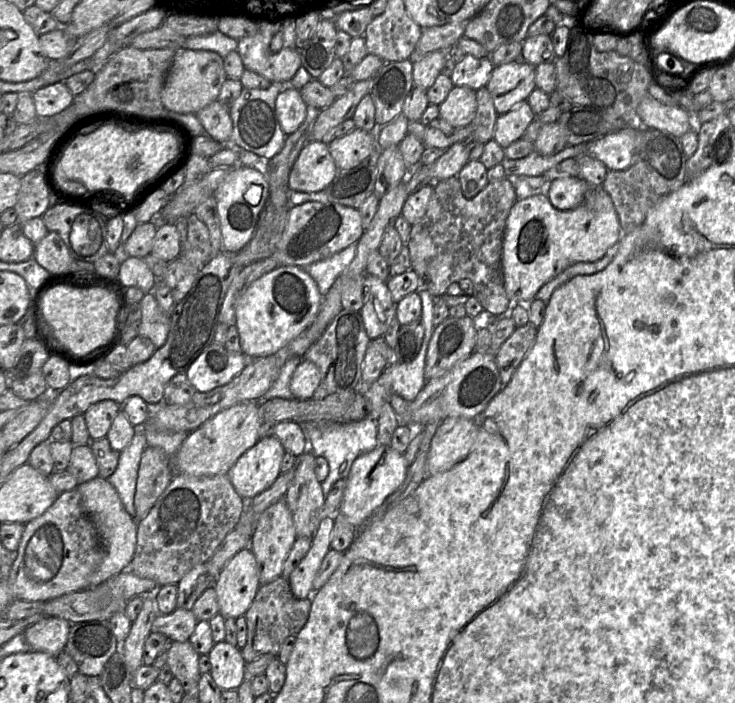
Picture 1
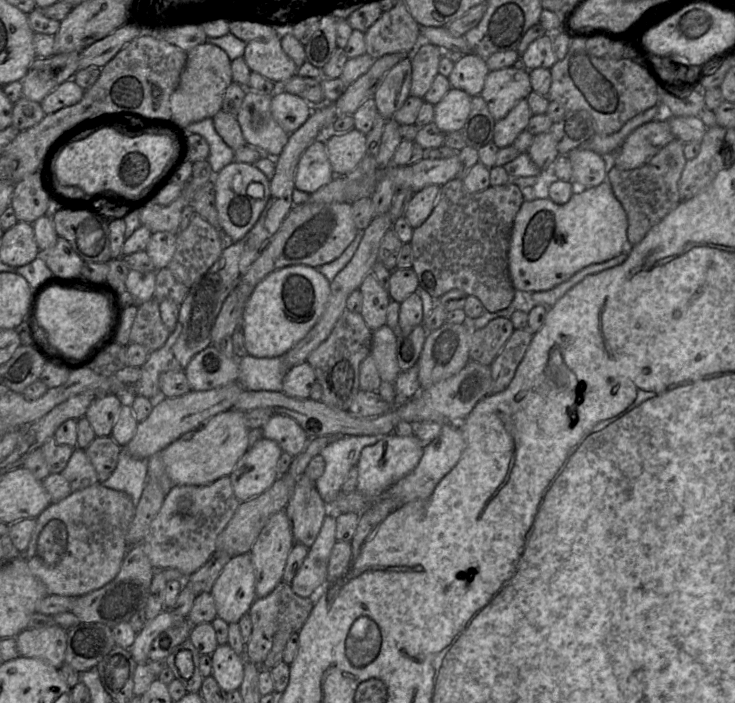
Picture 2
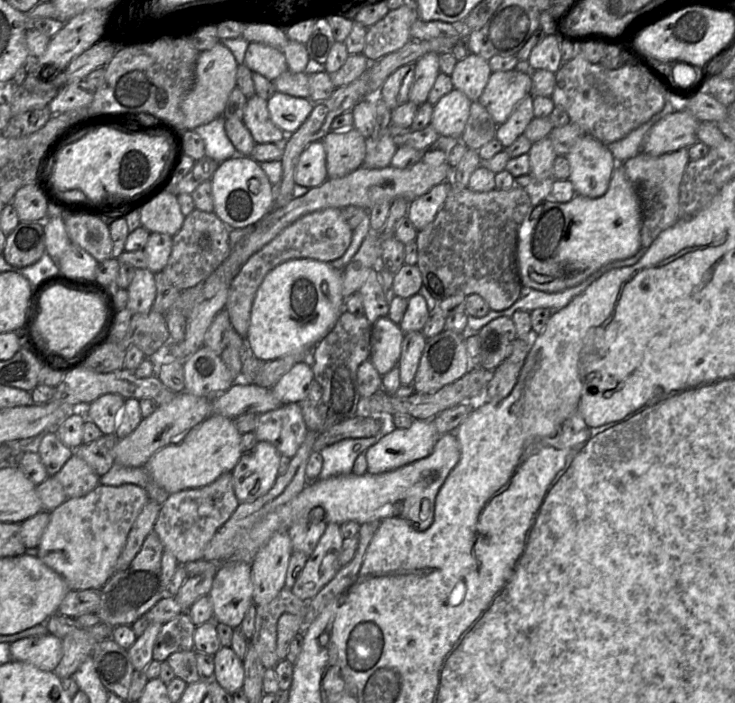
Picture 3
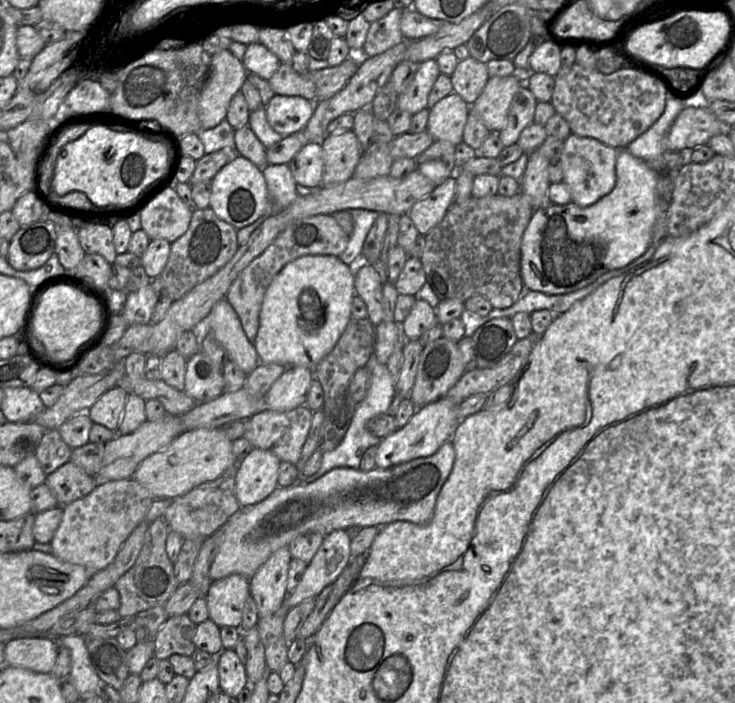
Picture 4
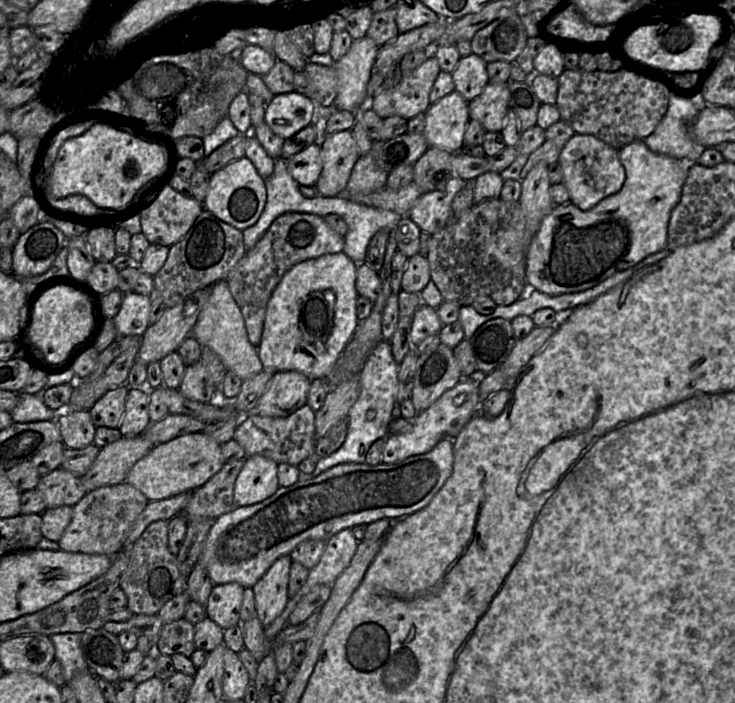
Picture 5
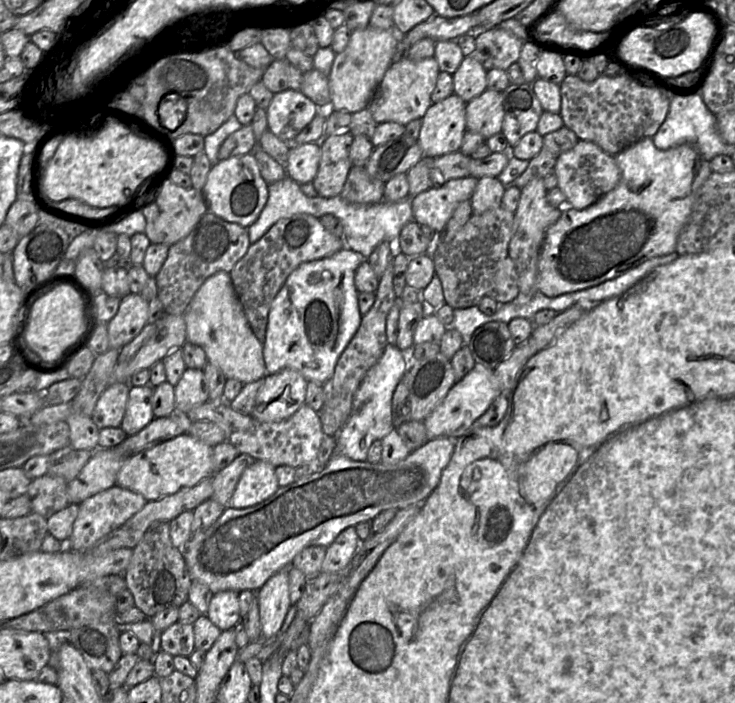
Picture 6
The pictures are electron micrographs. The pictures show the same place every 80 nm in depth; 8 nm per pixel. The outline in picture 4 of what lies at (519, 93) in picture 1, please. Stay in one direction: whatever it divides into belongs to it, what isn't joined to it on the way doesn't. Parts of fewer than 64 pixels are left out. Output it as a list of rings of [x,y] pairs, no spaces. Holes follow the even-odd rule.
[[[513,75],[489,78],[482,93],[470,105],[491,132],[500,132],[506,125],[513,97],[521,83]]]

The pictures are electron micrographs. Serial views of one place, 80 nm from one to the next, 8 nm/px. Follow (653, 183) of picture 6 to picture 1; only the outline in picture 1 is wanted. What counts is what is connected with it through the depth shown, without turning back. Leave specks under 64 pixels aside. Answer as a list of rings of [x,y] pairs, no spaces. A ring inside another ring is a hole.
[[[601,186],[589,187],[584,201],[572,210],[555,208],[545,193],[517,200],[506,222],[503,241],[504,286],[511,303],[529,303],[539,289],[577,262],[594,262],[601,259],[611,248],[617,247],[622,228],[610,195]]]

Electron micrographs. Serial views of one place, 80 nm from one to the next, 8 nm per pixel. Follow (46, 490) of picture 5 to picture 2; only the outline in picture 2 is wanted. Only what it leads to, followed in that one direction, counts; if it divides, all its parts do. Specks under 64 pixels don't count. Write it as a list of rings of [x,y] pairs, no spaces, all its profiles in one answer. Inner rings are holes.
[[[74,447],[73,453],[61,474],[69,482],[72,492],[98,483],[97,473],[88,459],[85,449],[79,447]]]

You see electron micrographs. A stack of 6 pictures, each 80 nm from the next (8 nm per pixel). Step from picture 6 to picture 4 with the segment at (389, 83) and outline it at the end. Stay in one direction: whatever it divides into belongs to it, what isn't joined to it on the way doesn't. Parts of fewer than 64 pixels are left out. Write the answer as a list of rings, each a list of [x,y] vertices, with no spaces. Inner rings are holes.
[[[429,59],[419,64],[410,85],[398,95],[396,106],[414,115],[427,108],[429,93],[440,75],[436,59]]]

